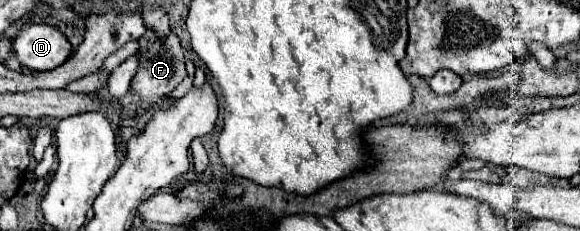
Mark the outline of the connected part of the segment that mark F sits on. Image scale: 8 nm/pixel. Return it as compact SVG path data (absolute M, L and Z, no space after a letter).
M147 31L141 39L139 39L139 69L137 75L133 79L133 91L137 93L137 97L145 103L145 105L153 105L157 103L161 97L169 95L187 75L185 71L185 57L183 57L183 49L179 45L177 35L169 35L167 39L157 39L151 31Z

